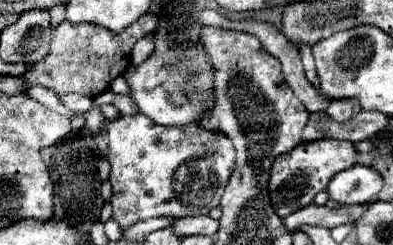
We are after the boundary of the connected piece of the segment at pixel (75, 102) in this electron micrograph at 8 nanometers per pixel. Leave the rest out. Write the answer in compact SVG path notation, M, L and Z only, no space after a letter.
M65 94L65 96L59 96L61 104L73 112L87 112L91 106L93 106L93 100L87 98L87 96L81 96L81 94Z

